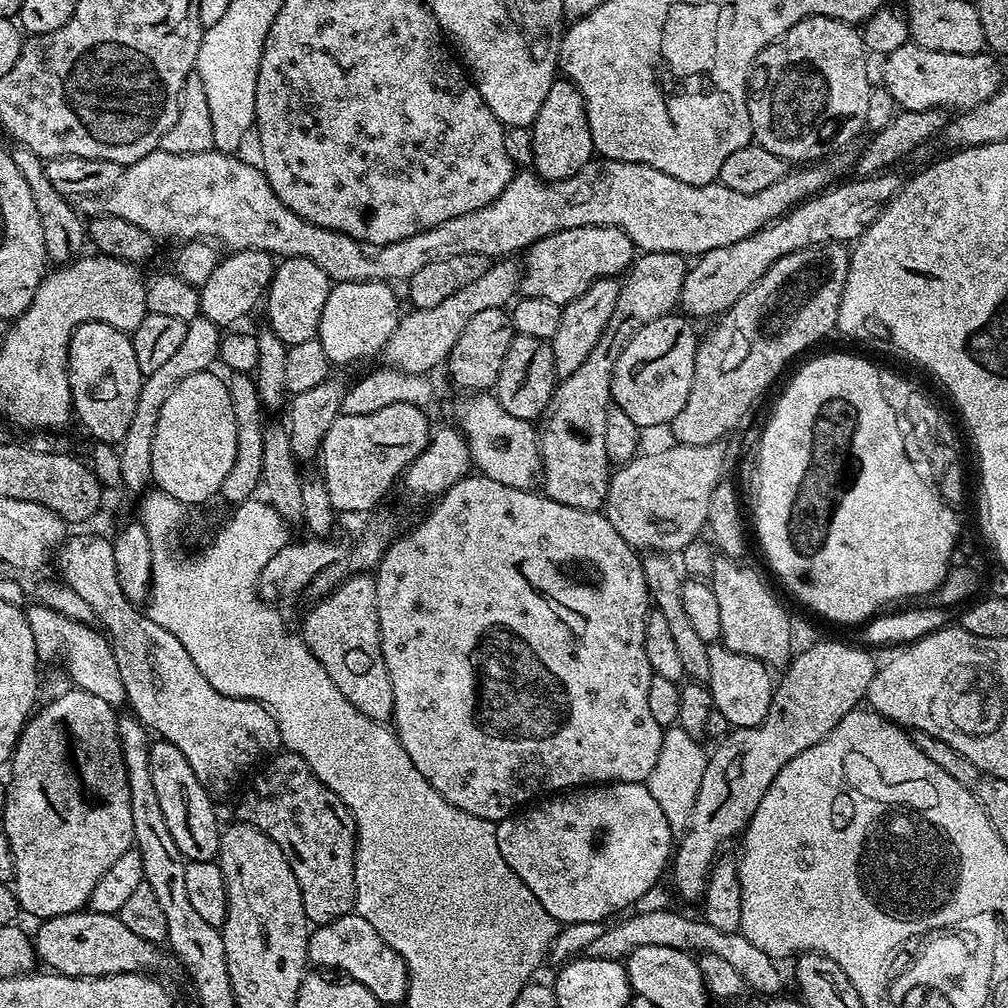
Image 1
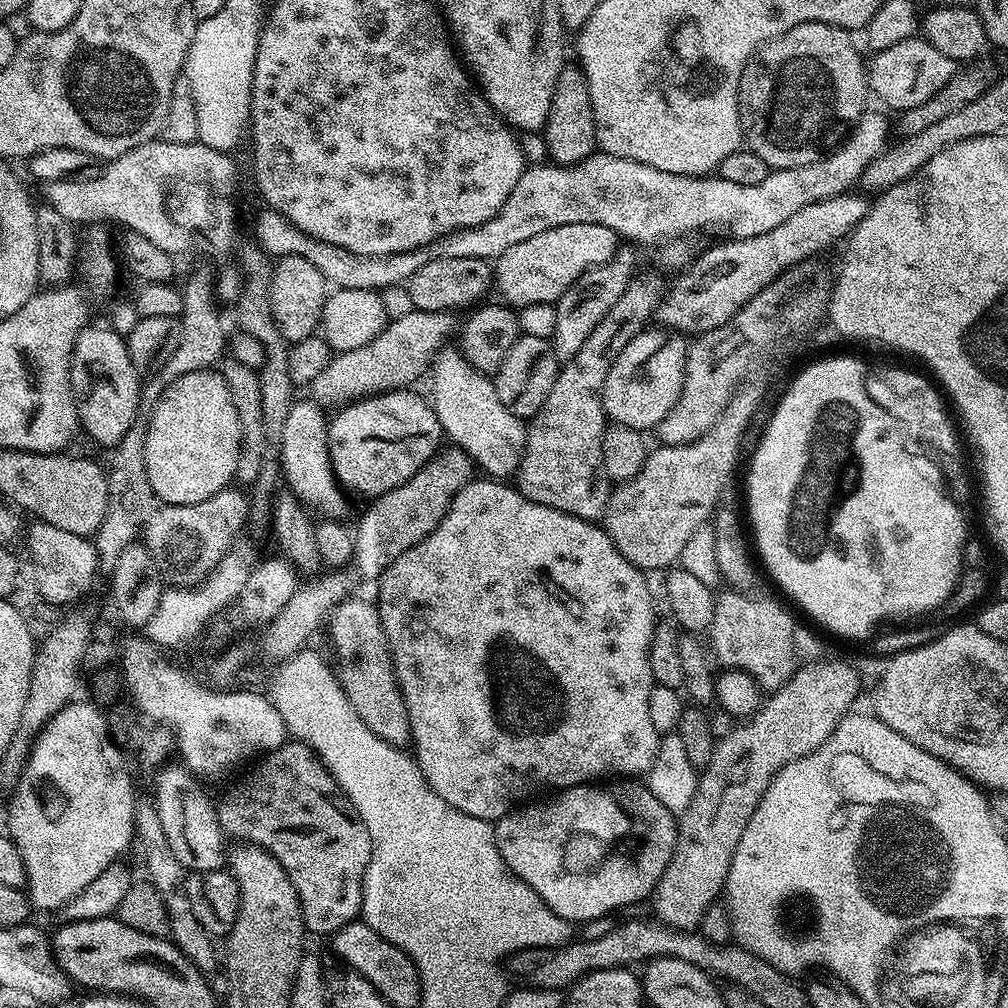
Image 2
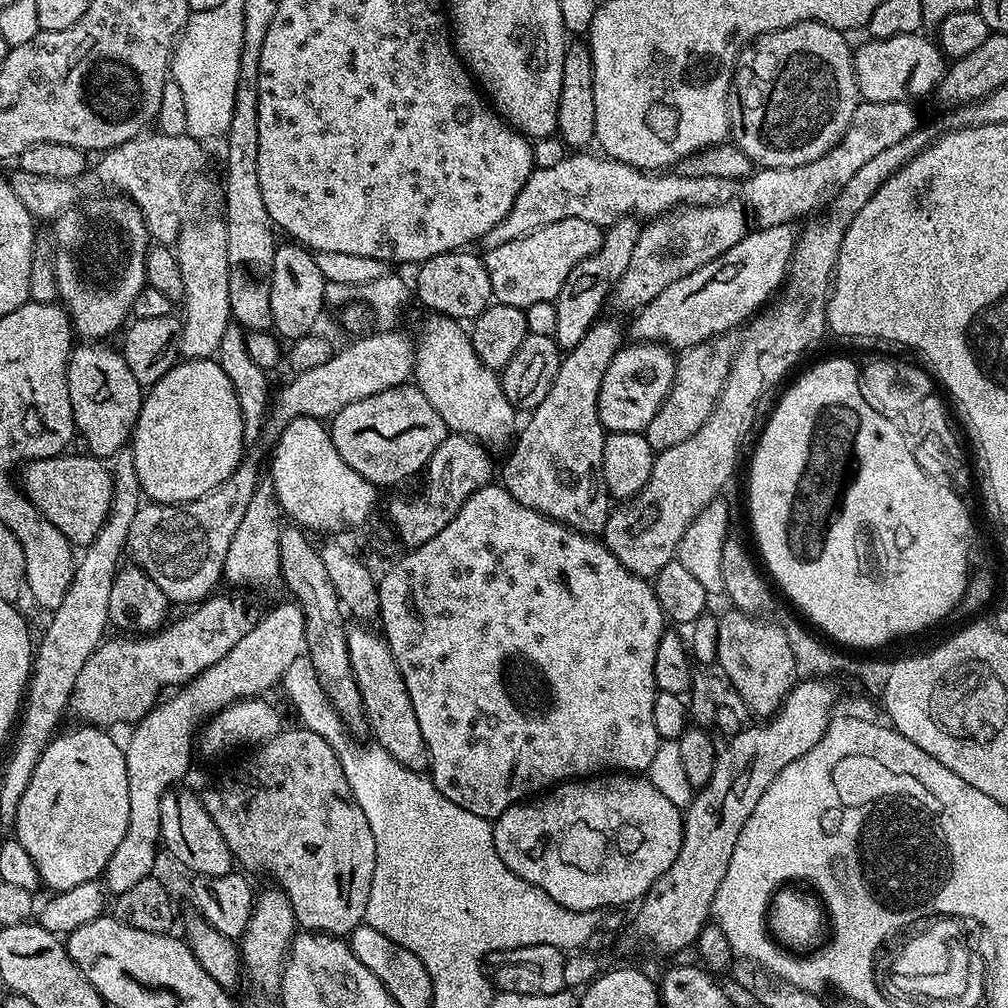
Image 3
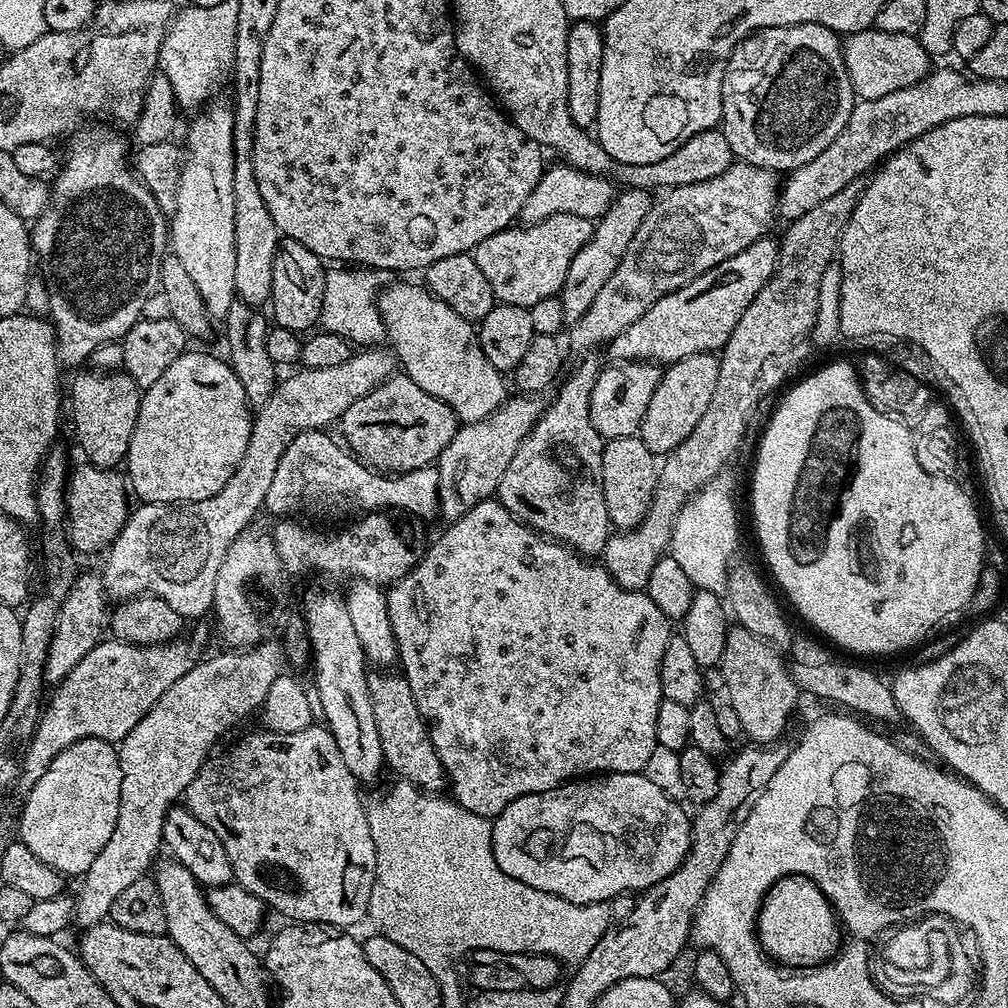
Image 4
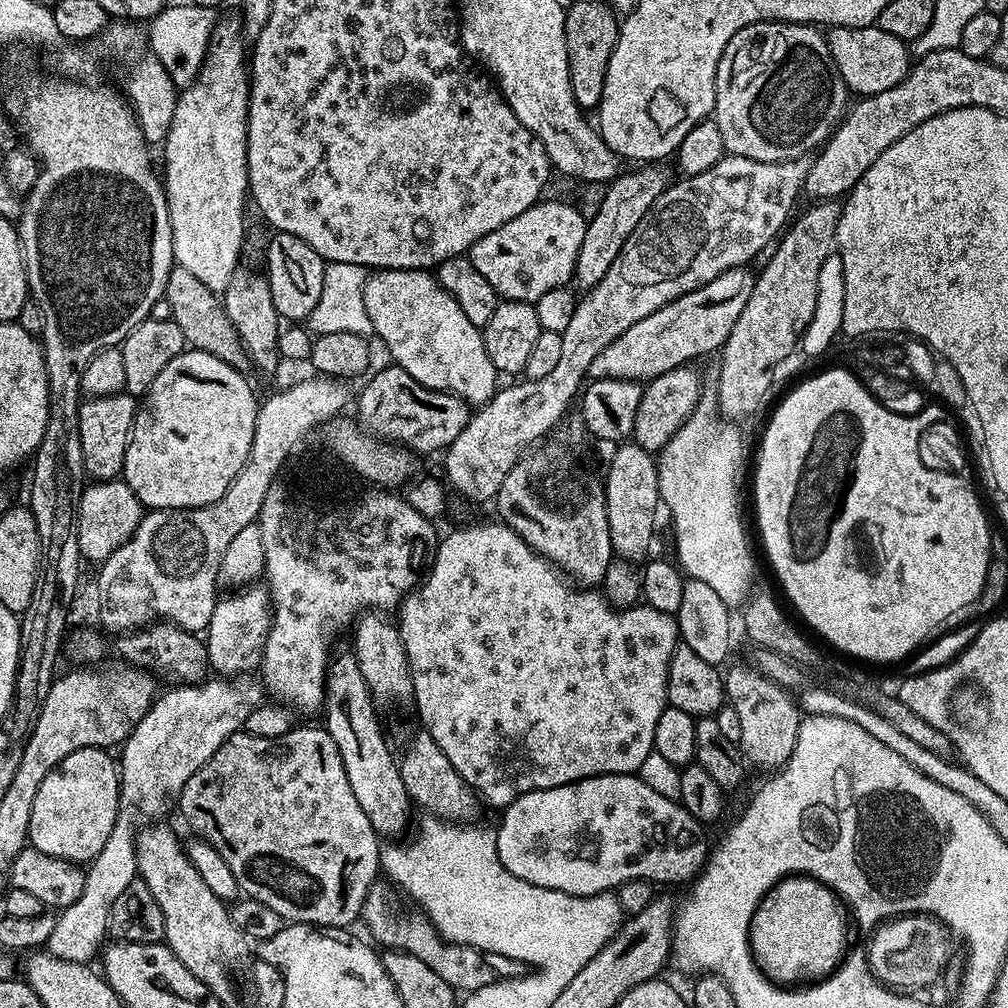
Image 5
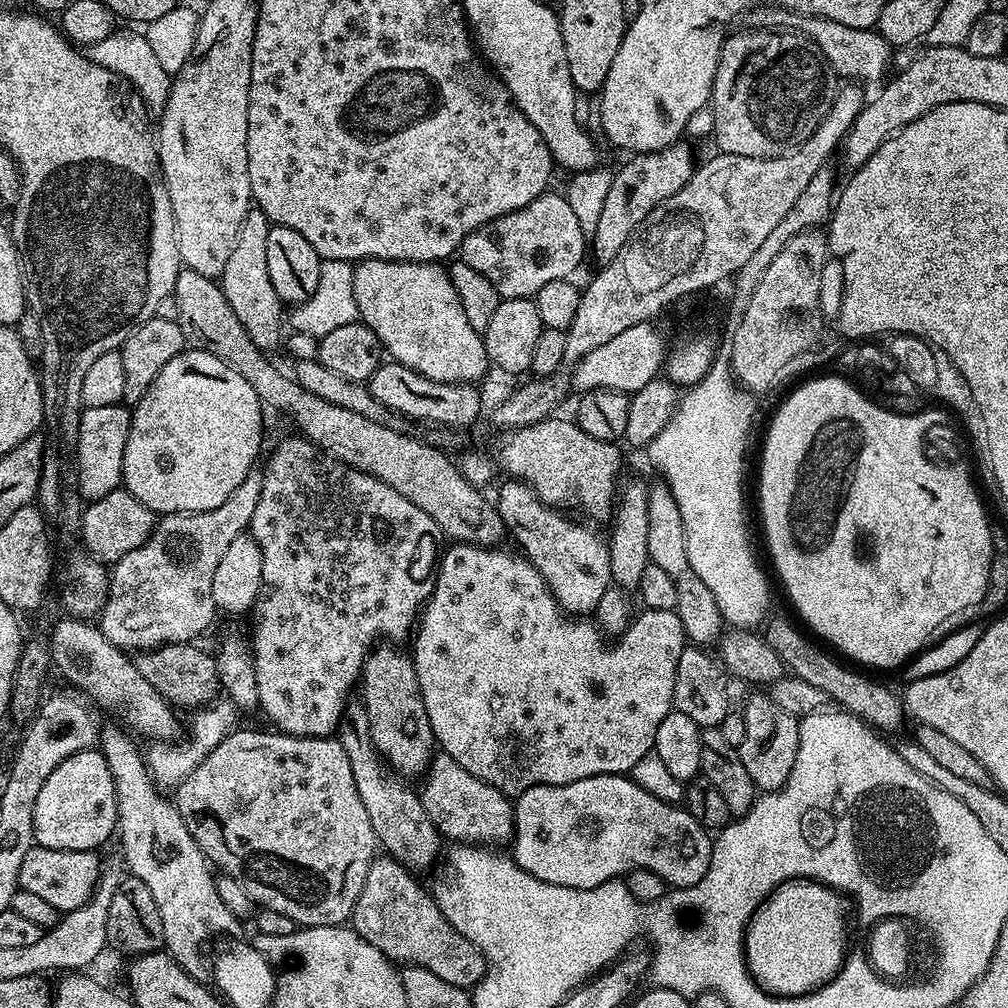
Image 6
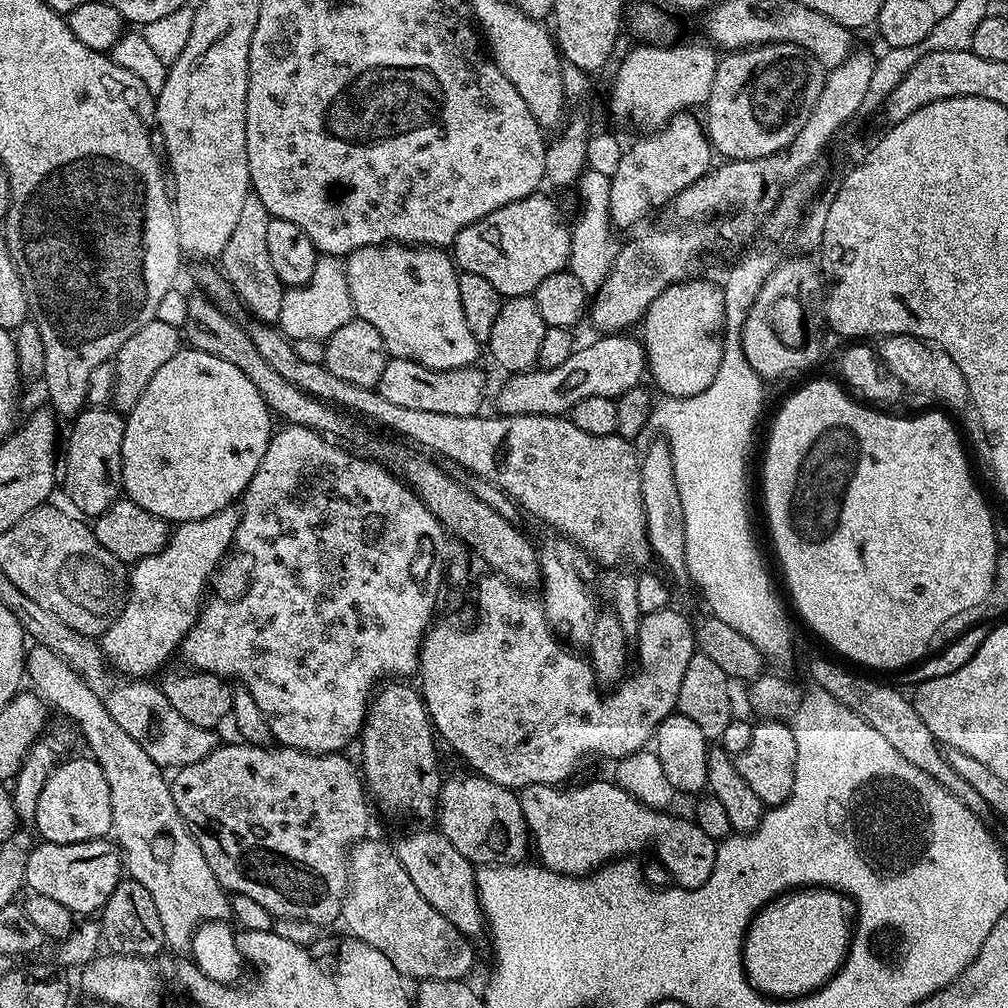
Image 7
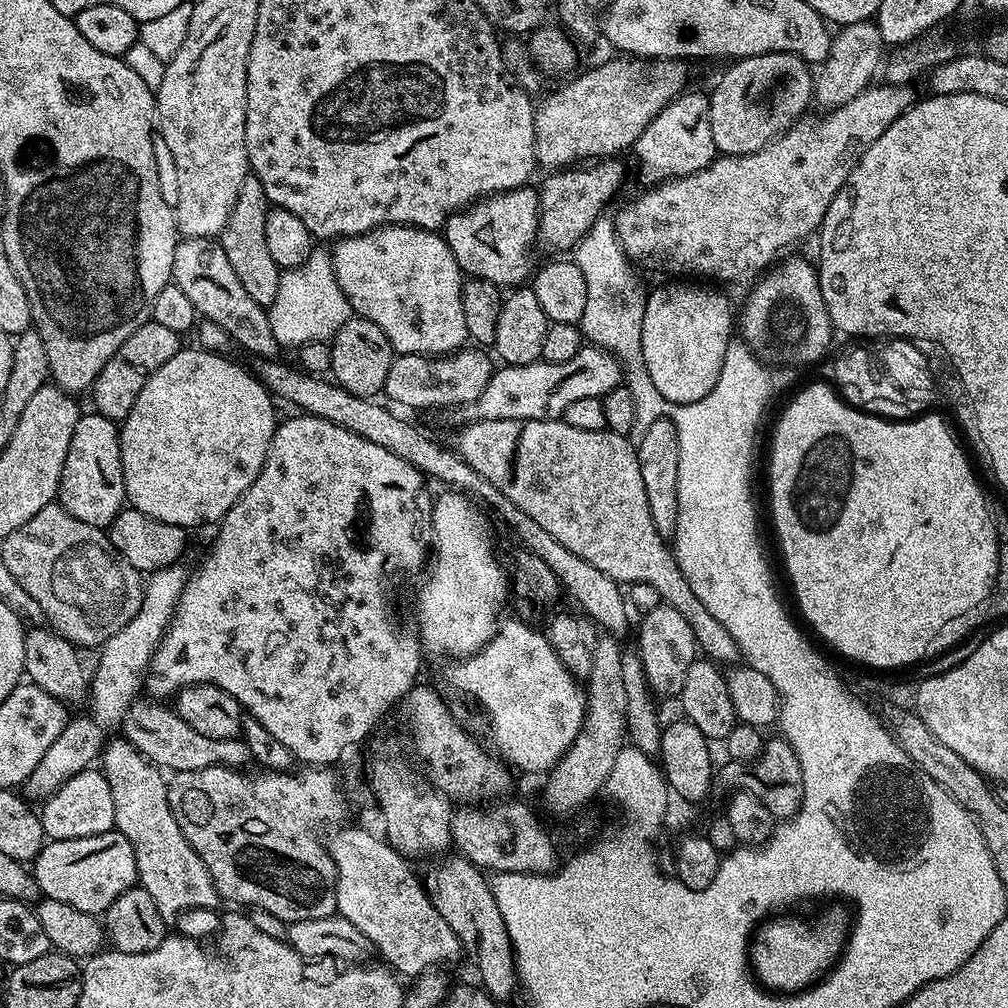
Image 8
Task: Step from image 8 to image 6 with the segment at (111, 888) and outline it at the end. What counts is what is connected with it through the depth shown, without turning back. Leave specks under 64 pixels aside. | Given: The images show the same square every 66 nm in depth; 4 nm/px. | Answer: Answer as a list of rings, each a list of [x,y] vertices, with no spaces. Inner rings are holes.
[[[33,846],[26,850],[22,870],[18,870],[20,887],[30,894],[41,896],[57,913],[73,912],[85,904],[96,892],[96,884],[102,875],[100,855],[96,850],[50,850]]]

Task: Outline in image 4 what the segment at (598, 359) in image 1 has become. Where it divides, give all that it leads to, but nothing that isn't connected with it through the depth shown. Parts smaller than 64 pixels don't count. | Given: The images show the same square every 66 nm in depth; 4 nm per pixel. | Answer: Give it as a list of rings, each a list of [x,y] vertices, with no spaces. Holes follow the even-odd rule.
[[[588,354],[555,389],[556,397],[545,407],[531,434],[518,446],[496,496],[515,520],[529,524],[535,532],[568,545],[585,558],[603,553],[610,535],[610,523],[602,486],[602,456],[605,439],[590,422],[590,394],[602,364]],[[561,387],[561,388],[560,388]],[[560,388],[560,389],[559,389]],[[524,504],[540,516],[524,512]]]

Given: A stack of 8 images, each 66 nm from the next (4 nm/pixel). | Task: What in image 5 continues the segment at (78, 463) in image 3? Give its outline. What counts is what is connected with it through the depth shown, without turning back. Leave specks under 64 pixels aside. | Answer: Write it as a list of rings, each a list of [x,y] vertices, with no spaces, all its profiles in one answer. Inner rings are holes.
[[[122,478],[114,480],[97,480],[89,483],[84,489],[78,506],[78,546],[80,555],[85,561],[103,562],[125,544],[138,530],[145,514],[145,507],[140,499],[130,490],[128,483]]]

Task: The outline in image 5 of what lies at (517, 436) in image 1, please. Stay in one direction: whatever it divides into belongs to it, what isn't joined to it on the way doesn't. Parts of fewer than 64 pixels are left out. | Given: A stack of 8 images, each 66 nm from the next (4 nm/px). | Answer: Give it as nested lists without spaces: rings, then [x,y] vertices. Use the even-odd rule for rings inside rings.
[[[381,268],[373,271],[364,287],[362,299],[366,302],[366,314],[370,314],[375,339],[380,339],[385,350],[396,359],[393,360],[395,367],[406,370],[414,382],[436,392],[461,396],[470,406],[484,404],[495,395],[498,373],[494,362],[490,362],[490,354],[486,354],[481,329],[476,328],[470,318],[466,318],[458,302],[450,298],[431,271],[419,268]]]

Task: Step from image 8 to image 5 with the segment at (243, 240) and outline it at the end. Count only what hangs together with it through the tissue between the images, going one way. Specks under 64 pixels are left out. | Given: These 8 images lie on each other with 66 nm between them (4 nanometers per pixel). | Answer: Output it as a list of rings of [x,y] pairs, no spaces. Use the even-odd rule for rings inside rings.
[[[238,270],[230,278],[230,286],[226,286],[222,294],[224,309],[230,322],[234,322],[234,330],[238,332],[238,338],[248,352],[251,367],[272,372],[282,364],[282,357],[278,350],[282,321],[278,310],[274,310],[274,298],[270,298],[267,275],[260,273],[259,276],[256,272],[244,271]]]

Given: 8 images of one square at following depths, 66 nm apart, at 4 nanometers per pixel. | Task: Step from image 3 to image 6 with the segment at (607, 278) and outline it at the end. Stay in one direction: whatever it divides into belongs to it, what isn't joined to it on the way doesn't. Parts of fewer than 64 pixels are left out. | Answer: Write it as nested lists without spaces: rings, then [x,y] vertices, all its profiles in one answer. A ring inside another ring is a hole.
[[[684,143],[670,144],[657,152],[629,155],[628,161],[612,172],[610,190],[607,191],[597,228],[590,233],[590,256],[597,260],[597,265],[609,264],[642,220],[659,203],[677,194],[682,186],[686,186],[686,182],[690,182],[692,173],[698,167],[698,160],[692,157],[691,146]]]

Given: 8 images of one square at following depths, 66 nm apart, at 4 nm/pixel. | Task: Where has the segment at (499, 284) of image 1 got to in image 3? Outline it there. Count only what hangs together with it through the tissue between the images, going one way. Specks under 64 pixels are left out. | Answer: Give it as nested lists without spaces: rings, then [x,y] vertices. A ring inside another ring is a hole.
[[[376,330],[353,340],[356,341],[346,345],[341,352],[340,349],[333,351],[330,362],[291,377],[293,380],[281,390],[280,397],[277,400],[275,397],[270,412],[271,423],[285,426],[299,416],[313,416],[323,421],[338,415],[354,402],[362,402],[362,398],[409,383],[416,367],[413,337],[403,336],[400,330]]]

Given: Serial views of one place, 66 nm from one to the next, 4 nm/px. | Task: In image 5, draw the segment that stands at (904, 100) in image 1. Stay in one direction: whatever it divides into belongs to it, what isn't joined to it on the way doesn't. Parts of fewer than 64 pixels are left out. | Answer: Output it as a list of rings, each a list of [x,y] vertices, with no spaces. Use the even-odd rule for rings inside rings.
[[[873,26],[871,28],[829,27],[826,35],[830,54],[834,58],[834,66],[838,66],[838,74],[842,74],[849,93],[860,98],[877,96],[882,94],[882,90],[890,90],[890,86],[898,86],[898,82],[906,78],[910,67],[909,45],[905,41],[894,38],[894,34],[886,34],[886,30]]]

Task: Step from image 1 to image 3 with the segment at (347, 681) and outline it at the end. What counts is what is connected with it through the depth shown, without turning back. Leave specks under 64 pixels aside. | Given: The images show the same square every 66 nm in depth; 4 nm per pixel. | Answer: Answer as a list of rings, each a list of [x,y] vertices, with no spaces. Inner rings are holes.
[[[355,626],[348,629],[348,649],[350,650],[350,666],[354,670],[354,678],[358,682],[358,690],[362,694],[364,713],[368,718],[368,732],[371,739],[387,750],[395,760],[402,762],[415,772],[424,772],[428,768],[428,751],[424,745],[422,734],[418,730],[418,717],[414,715],[414,702],[410,702],[410,694],[406,690],[406,682],[402,678],[402,670],[398,670],[398,662],[392,656],[388,641],[379,631],[371,632],[371,627]]]

